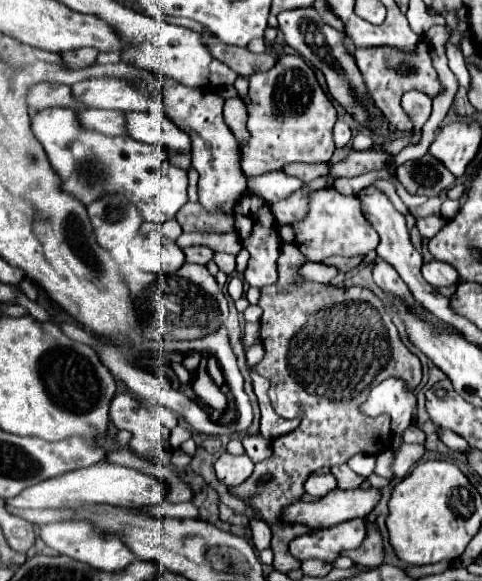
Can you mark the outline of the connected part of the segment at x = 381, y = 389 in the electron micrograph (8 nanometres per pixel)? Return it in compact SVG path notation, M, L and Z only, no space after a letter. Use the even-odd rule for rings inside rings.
M387 379L376 385L366 403L360 407L360 411L368 417L378 415L390 415L392 417L392 451L396 451L402 445L402 431L410 425L412 415L416 409L416 395L412 389L408 389L404 379Z

